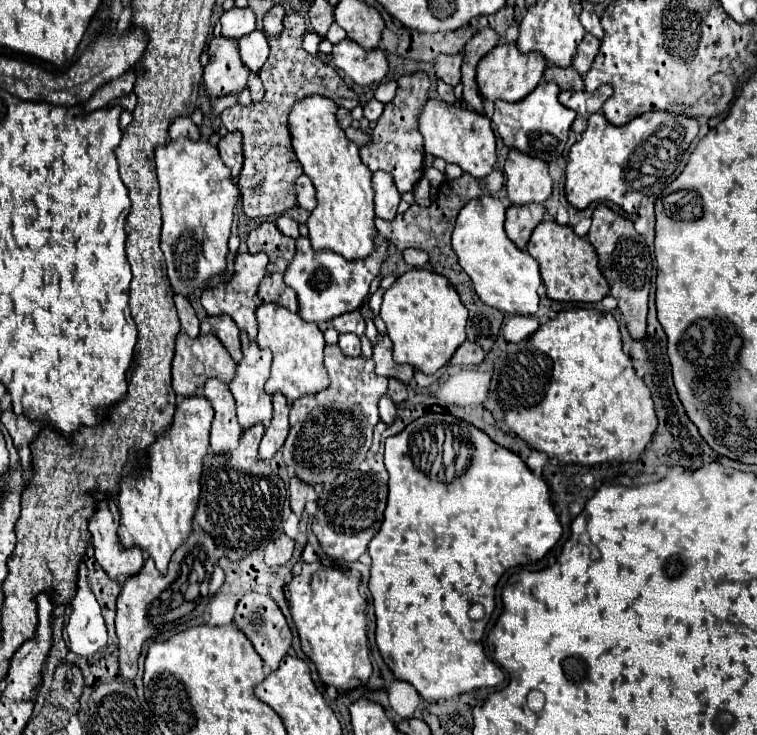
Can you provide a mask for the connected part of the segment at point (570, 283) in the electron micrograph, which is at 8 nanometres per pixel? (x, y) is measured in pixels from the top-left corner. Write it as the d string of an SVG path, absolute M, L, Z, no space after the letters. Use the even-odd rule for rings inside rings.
M542 221L528 241L528 253L540 263L546 295L554 301L598 303L610 293L610 287L598 269L598 257L592 245L574 235L572 227L562 227L554 221Z

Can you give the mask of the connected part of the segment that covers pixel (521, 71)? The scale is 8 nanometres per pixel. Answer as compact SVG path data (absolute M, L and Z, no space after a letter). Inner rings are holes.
M498 45L488 57L484 57L476 69L476 83L482 99L488 101L508 101L508 103L518 103L522 101L528 93L536 89L536 85L542 81L544 73L544 57L540 53L520 53L516 51L516 45Z

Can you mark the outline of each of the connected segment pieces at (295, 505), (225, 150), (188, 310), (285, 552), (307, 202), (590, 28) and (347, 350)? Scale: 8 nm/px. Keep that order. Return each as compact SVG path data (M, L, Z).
M296 475L290 479L290 501L292 501L292 511L300 517L302 511L304 511L304 505L306 501L314 501L316 499L316 493L314 493L314 487L300 481Z
M228 133L226 137L222 137L218 143L218 151L220 151L220 157L226 163L226 167L232 171L232 177L238 177L242 163L244 163L240 133Z
M180 293L174 295L174 303L176 303L176 309L178 309L178 317L180 317L180 323L182 323L182 329L190 335L190 337L196 337L198 335L198 317L192 309L192 305L188 303L188 299Z
M280 535L278 539L270 541L264 549L264 561L266 565L270 567L276 567L276 565L284 565L290 557L292 557L292 549L294 549L294 541L286 535Z
M300 175L296 179L296 201L298 201L298 207L306 211L312 211L316 207L316 191L306 175Z
M582 11L582 13L580 13L580 23L582 23L584 29L586 29L588 33L592 33L596 39L602 39L602 37L604 37L604 31L602 31L602 27L600 27L600 19L598 19L598 15L596 15L594 11Z
M342 333L338 339L338 345L340 345L342 353L348 357L360 355L360 339L354 333Z

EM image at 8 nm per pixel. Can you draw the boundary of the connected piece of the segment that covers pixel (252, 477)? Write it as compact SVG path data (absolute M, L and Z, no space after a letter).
M256 423L252 429L246 429L240 437L240 443L236 449L228 453L208 453L204 457L204 471L200 479L200 499L198 509L194 515L194 525L200 525L200 529L208 529L212 533L212 539L216 545L224 551L224 555L232 561L238 561L246 557L250 551L264 545L264 541L270 541L278 529L282 527L282 505L286 499L286 485L284 481L258 457L258 445L264 435L264 425Z

